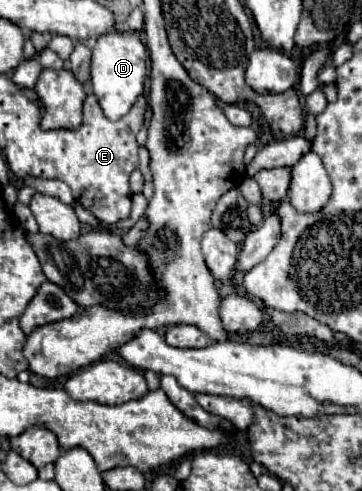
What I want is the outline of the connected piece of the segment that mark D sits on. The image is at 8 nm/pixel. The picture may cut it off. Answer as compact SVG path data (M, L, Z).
M136 31L124 33L106 33L102 35L94 49L92 49L92 63L90 63L90 83L92 93L96 95L104 115L108 119L120 119L130 111L134 101L144 93L146 81L146 47Z

